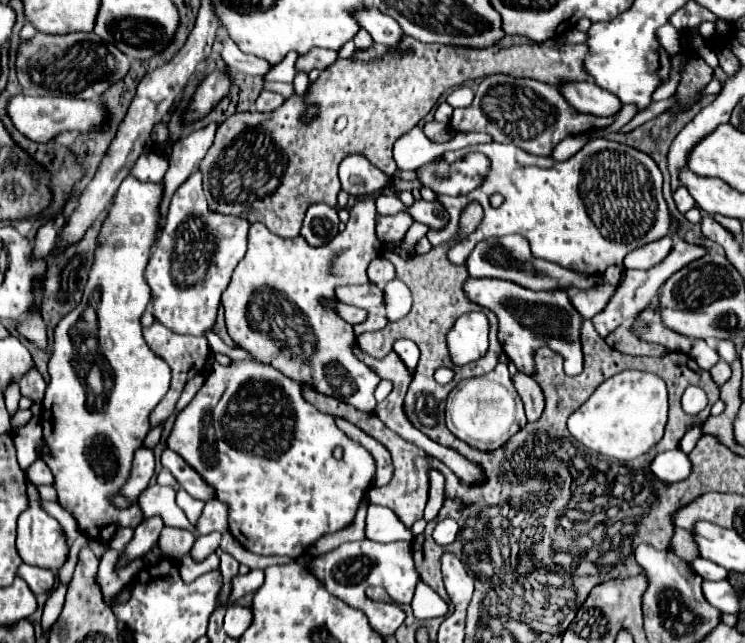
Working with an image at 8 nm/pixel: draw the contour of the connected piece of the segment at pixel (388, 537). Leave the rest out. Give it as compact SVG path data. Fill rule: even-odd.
M369 505L365 537L371 541L379 541L379 543L413 539L411 529L407 529L391 509L381 507L381 505Z

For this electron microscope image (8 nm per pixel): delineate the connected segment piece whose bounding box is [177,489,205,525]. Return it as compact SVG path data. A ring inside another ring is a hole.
M179 489L177 491L177 503L179 503L179 507L183 509L183 513L187 515L187 519L195 525L197 521L199 521L199 515L201 515L201 511L203 511L203 501L197 501L197 499L193 499L191 495L187 495L187 491L183 491L183 489Z

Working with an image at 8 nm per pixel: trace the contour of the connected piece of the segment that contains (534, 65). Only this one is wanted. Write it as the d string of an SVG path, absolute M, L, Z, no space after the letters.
M507 35L497 45L489 49L471 49L471 47L455 47L455 45L425 45L413 37L405 37L399 49L385 53L387 57L375 59L369 57L367 51L355 51L351 59L337 59L331 67L327 67L315 83L311 83L311 93L307 103L317 103L321 113L309 125L299 121L303 109L303 99L293 95L279 109L271 113L235 113L225 119L215 135L213 145L207 155L199 163L199 171L203 175L203 191L207 197L207 205L211 211L219 211L221 215L239 215L249 223L261 221L279 237L297 237L301 231L301 223L305 211L313 203L327 203L337 207L337 195L341 191L341 183L337 177L337 167L347 155L363 155L383 173L393 175L397 171L393 159L393 143L407 133L413 125L417 125L437 103L437 99L447 91L465 81L483 79L485 75L515 75L525 79L535 79L541 83L561 85L569 81L587 81L589 75L583 71L583 59L587 55L587 45L555 45L551 43L535 43L527 37Z

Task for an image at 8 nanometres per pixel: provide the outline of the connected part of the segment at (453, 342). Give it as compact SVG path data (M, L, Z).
M473 311L457 319L449 331L449 351L457 365L477 361L489 347L489 321L483 311Z

